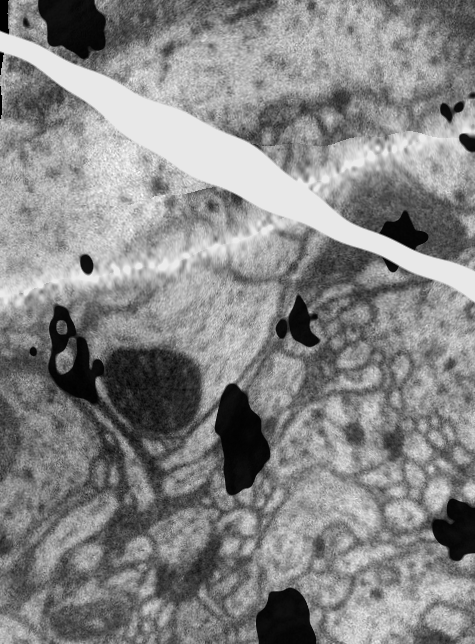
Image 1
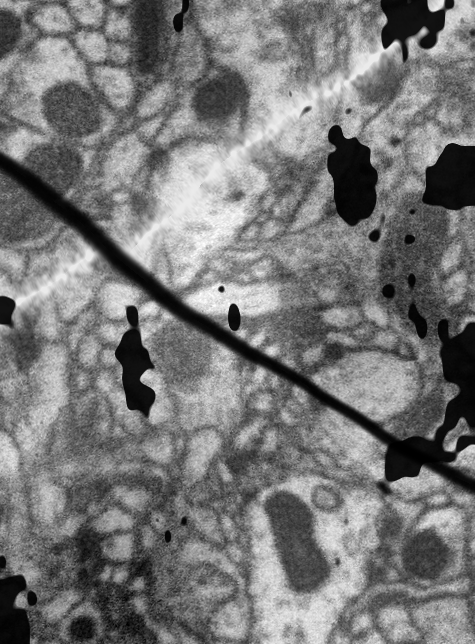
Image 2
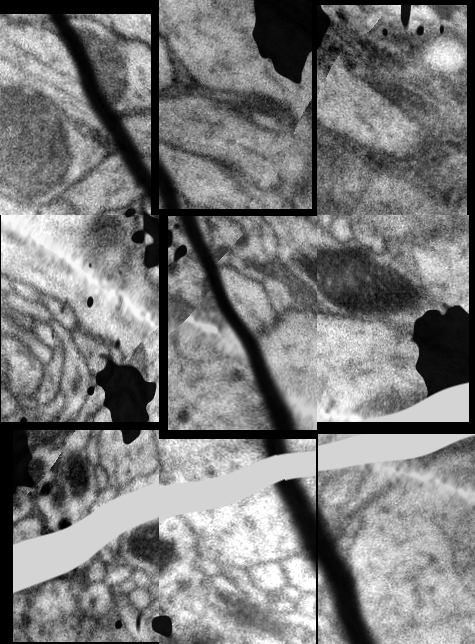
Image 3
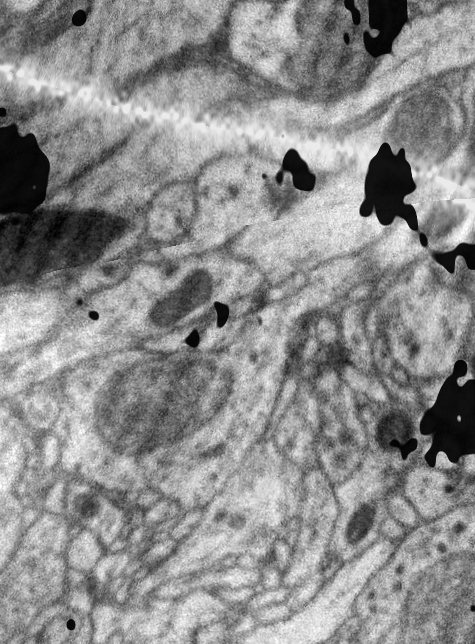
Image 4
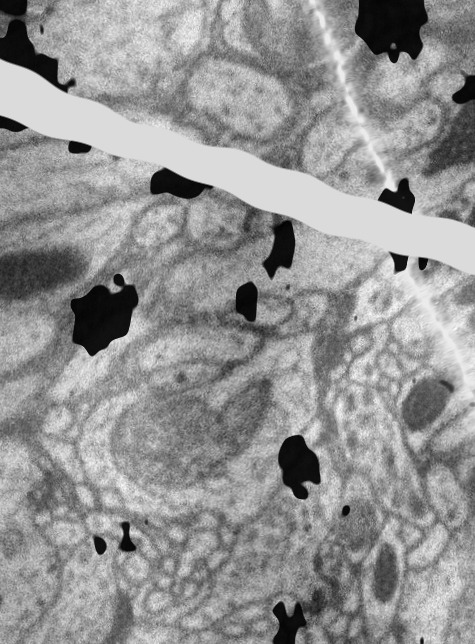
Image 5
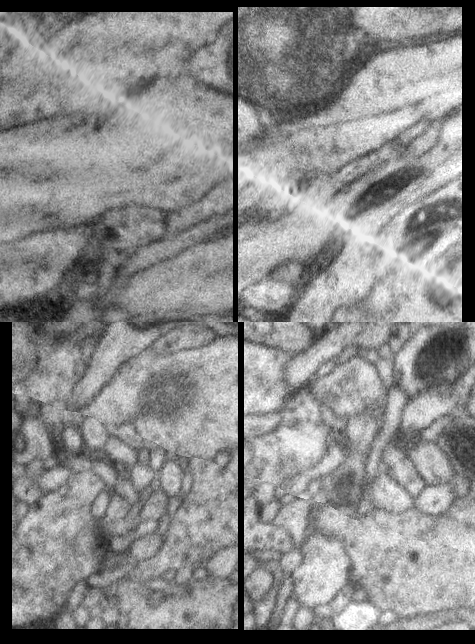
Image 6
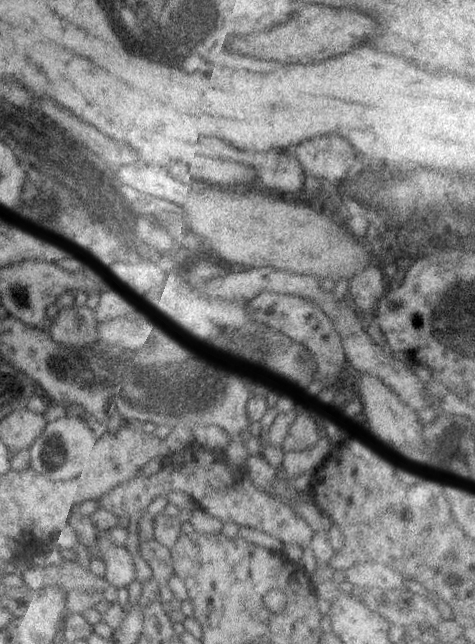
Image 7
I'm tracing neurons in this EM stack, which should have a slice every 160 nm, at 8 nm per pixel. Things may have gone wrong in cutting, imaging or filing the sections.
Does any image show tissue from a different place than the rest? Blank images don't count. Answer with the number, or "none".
2

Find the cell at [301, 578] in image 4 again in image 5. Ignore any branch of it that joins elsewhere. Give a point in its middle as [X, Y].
[359, 518]

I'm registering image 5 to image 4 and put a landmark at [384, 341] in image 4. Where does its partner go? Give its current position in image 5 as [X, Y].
[407, 346]

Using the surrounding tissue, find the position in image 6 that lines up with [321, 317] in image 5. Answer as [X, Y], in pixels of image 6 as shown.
[304, 305]

